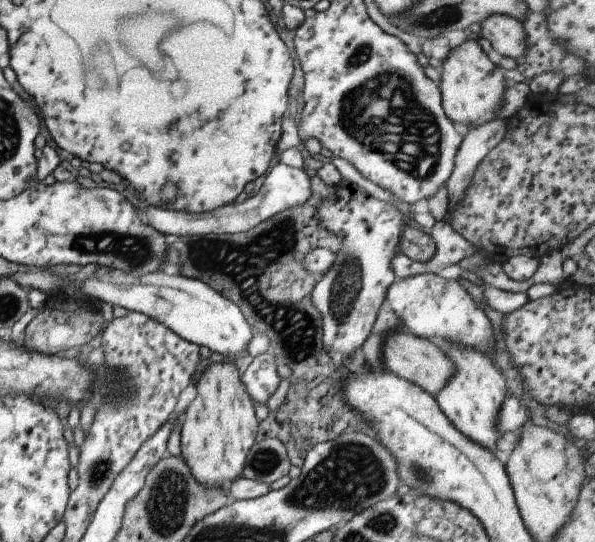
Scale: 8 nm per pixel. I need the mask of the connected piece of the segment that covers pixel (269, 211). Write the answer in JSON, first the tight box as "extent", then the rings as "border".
{"extent":[143,162,311,236],"border":[[[279,162],[274,168],[271,168],[271,172],[265,174],[264,182],[257,194],[241,204],[231,203],[211,212],[197,214],[170,211],[166,208],[159,208],[159,206],[148,205],[143,218],[150,226],[165,236],[228,235],[251,230],[265,219],[275,216],[283,208],[293,208],[293,206],[303,204],[309,196],[311,196],[311,180],[309,180],[307,172],[302,168],[287,166]]]}

